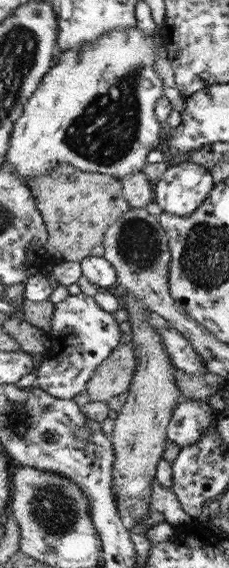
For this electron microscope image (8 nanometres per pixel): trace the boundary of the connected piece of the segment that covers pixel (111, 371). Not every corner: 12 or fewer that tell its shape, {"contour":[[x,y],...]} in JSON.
{"contour":[[117,348],[89,381],[91,401],[110,403],[130,392],[137,354]]}

